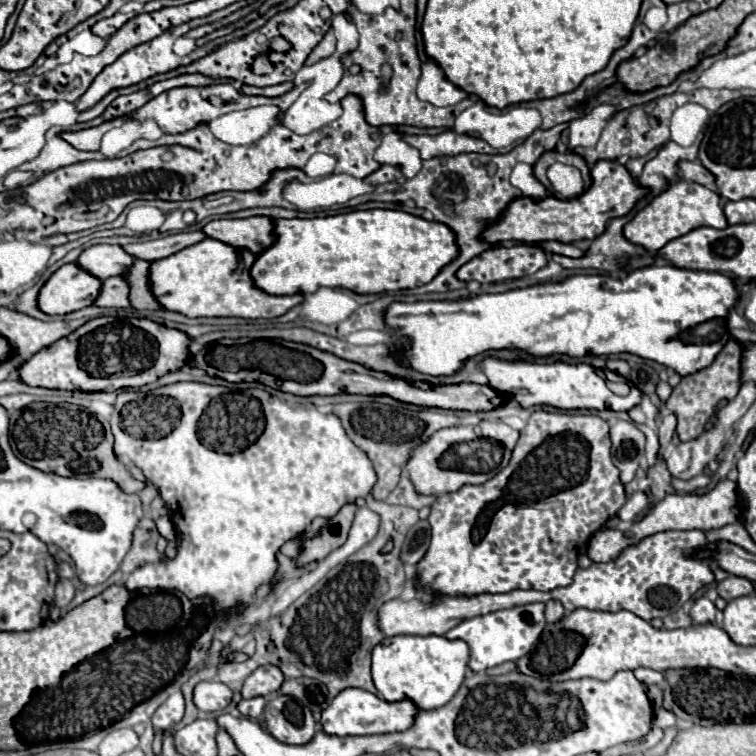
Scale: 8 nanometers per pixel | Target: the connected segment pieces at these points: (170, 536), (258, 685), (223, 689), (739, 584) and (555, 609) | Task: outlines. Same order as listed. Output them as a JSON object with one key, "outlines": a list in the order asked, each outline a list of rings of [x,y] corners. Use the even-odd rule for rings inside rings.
{"outlines":[[[[169,516],[161,517],[155,523],[159,533],[164,538],[168,541],[176,540],[176,528],[174,527],[174,523],[172,523],[172,519],[170,519]]],[[[264,665],[258,667],[252,675],[246,677],[242,687],[242,697],[266,697],[270,693],[276,693],[284,683],[284,673],[276,665]]],[[[204,681],[194,687],[194,703],[202,711],[222,711],[232,703],[232,689],[220,681]]],[[[728,575],[724,581],[718,583],[716,591],[718,591],[718,595],[720,595],[722,599],[732,601],[732,599],[736,599],[736,597],[754,593],[754,585],[748,583],[748,579],[740,579],[738,575]]],[[[548,601],[546,603],[546,621],[556,623],[556,619],[564,617],[564,607],[560,601]]]]}

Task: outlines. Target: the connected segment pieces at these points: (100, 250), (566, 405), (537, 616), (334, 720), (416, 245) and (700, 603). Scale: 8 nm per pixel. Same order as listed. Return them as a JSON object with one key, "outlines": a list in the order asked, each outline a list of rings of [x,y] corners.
{"outlines":[[[[94,245],[80,255],[78,265],[98,279],[108,279],[124,277],[134,265],[134,259],[120,245]]],[[[486,357],[480,363],[482,371],[486,373],[490,387],[498,393],[514,397],[522,407],[532,405],[550,405],[558,409],[612,409],[612,411],[630,411],[642,401],[642,391],[636,385],[630,385],[630,393],[626,397],[620,397],[612,393],[606,385],[606,381],[612,383],[626,383],[626,379],[618,373],[612,373],[608,369],[594,369],[588,363],[576,363],[568,365],[562,361],[556,363],[508,363],[494,357]]],[[[530,603],[522,607],[510,607],[502,611],[494,611],[482,617],[472,617],[450,629],[444,637],[446,639],[462,639],[470,647],[470,661],[468,667],[472,671],[486,671],[490,667],[502,665],[506,661],[518,661],[524,657],[540,637],[540,631],[544,629],[544,603]]],[[[344,689],[340,691],[334,701],[322,711],[322,727],[328,735],[374,735],[374,733],[394,733],[404,731],[414,723],[414,715],[418,713],[418,707],[404,699],[396,703],[388,703],[364,689]]],[[[368,209],[350,211],[334,217],[314,219],[276,219],[274,221],[276,243],[258,255],[252,265],[252,279],[256,287],[270,295],[294,295],[312,293],[320,287],[344,287],[354,293],[384,293],[414,289],[430,283],[444,265],[448,265],[460,253],[456,247],[456,233],[444,223],[426,221],[404,211],[390,209]]],[[[700,597],[700,599],[696,599],[692,603],[690,617],[696,623],[714,623],[716,621],[716,607],[714,607],[714,603],[708,597]]]]}

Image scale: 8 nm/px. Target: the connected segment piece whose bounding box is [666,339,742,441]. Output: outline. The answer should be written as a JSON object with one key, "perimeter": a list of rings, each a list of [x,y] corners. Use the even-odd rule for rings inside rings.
{"perimeter":[[[730,339],[722,347],[720,355],[716,355],[716,359],[714,359],[714,363],[710,367],[706,367],[706,369],[702,369],[702,371],[698,371],[694,375],[684,377],[678,383],[678,387],[672,389],[672,395],[666,401],[666,407],[672,413],[676,413],[676,417],[678,417],[676,433],[678,433],[678,437],[682,441],[690,441],[690,439],[698,437],[704,431],[708,419],[714,415],[716,405],[722,399],[734,397],[738,393],[738,389],[740,389],[740,381],[738,381],[740,379],[740,357],[742,357],[742,345],[738,341],[734,341],[734,339]]]}

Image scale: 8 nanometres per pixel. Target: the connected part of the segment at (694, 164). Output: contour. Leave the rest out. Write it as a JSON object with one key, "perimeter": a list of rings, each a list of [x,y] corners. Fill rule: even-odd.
{"perimeter":[[[680,161],[678,169],[680,169],[680,179],[684,179],[688,183],[700,183],[700,185],[716,189],[714,175],[700,161]]]}

